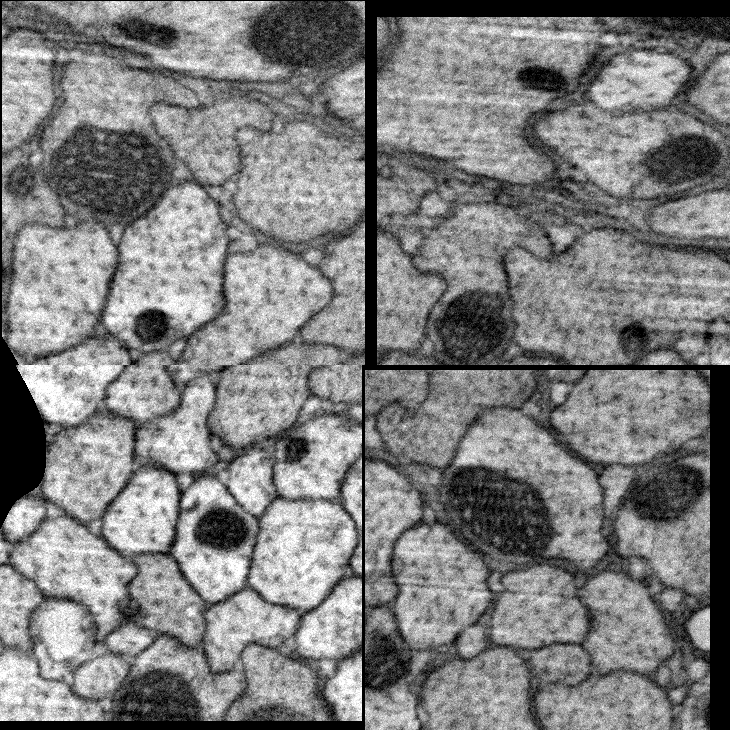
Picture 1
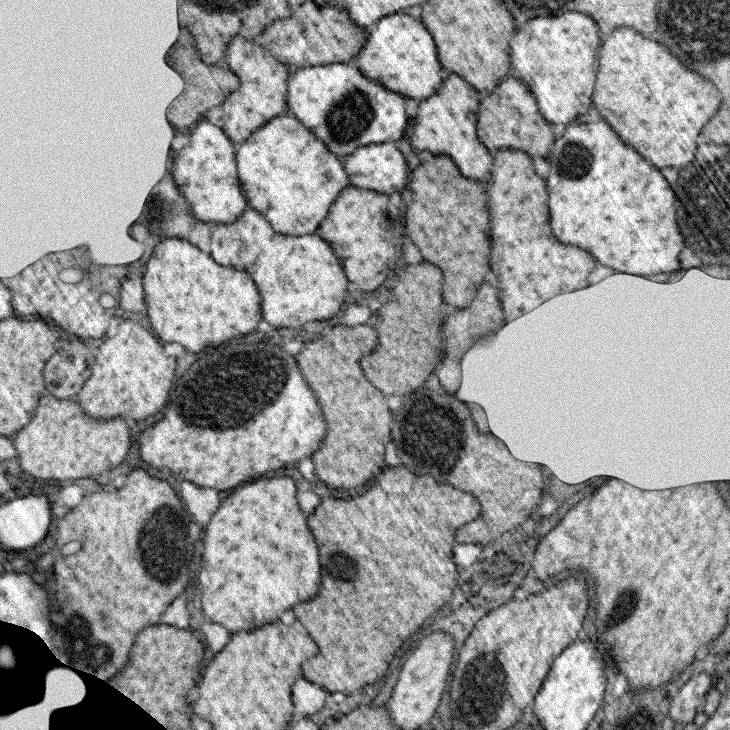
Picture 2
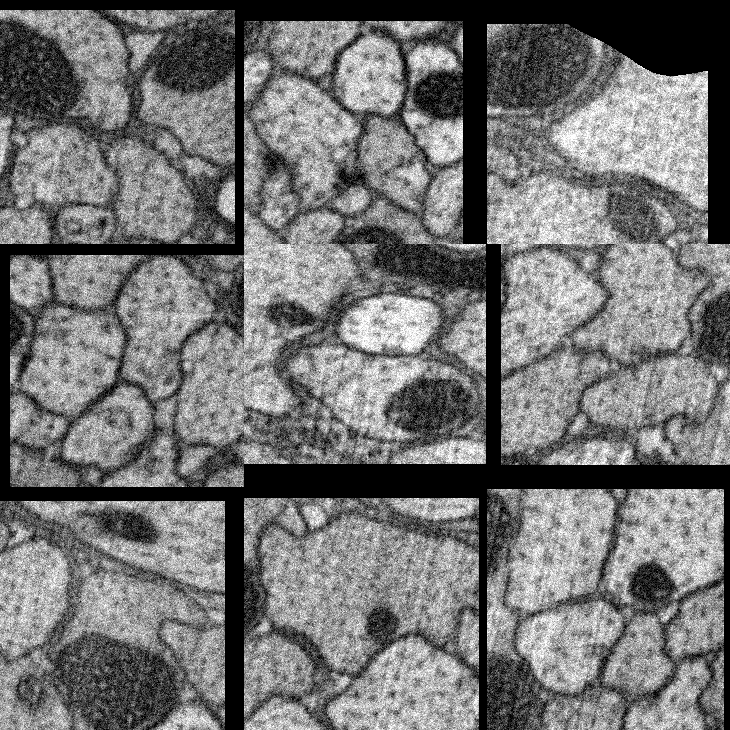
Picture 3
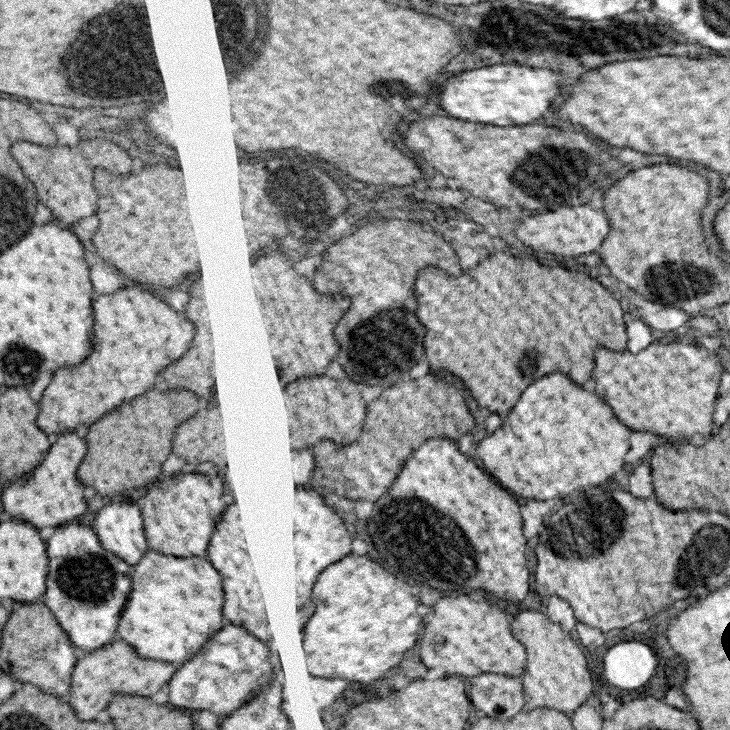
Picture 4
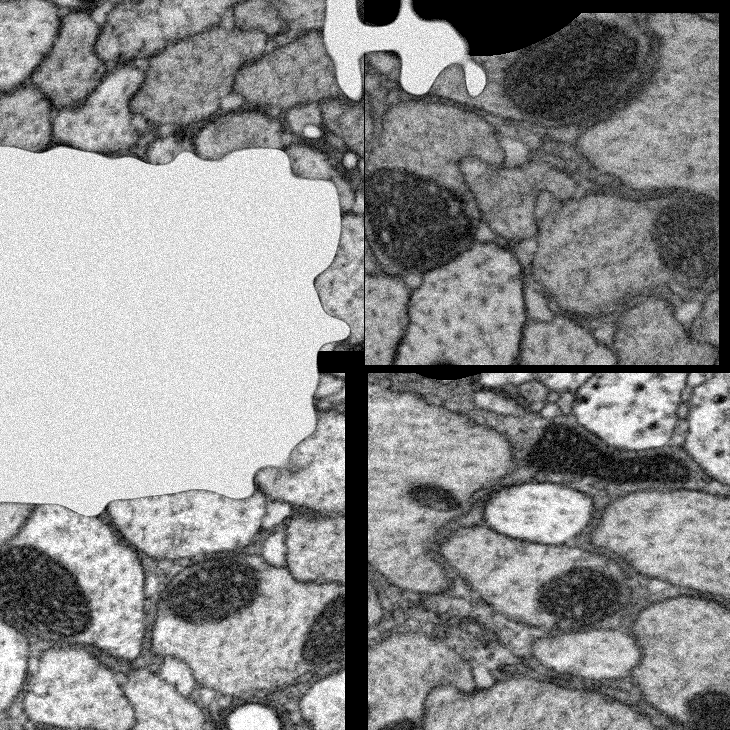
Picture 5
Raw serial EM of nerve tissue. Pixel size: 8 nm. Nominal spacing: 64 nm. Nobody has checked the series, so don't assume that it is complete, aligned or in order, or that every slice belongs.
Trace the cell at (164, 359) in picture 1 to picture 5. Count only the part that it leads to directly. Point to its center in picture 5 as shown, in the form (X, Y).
(74, 71)

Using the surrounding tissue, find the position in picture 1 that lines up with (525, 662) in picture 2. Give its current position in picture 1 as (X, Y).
(623, 136)

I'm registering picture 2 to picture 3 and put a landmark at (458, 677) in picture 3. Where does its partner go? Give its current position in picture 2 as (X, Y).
(256, 610)

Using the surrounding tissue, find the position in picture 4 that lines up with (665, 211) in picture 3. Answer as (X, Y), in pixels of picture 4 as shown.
(331, 184)

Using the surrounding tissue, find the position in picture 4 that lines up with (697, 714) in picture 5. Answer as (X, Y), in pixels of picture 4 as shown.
(648, 285)

